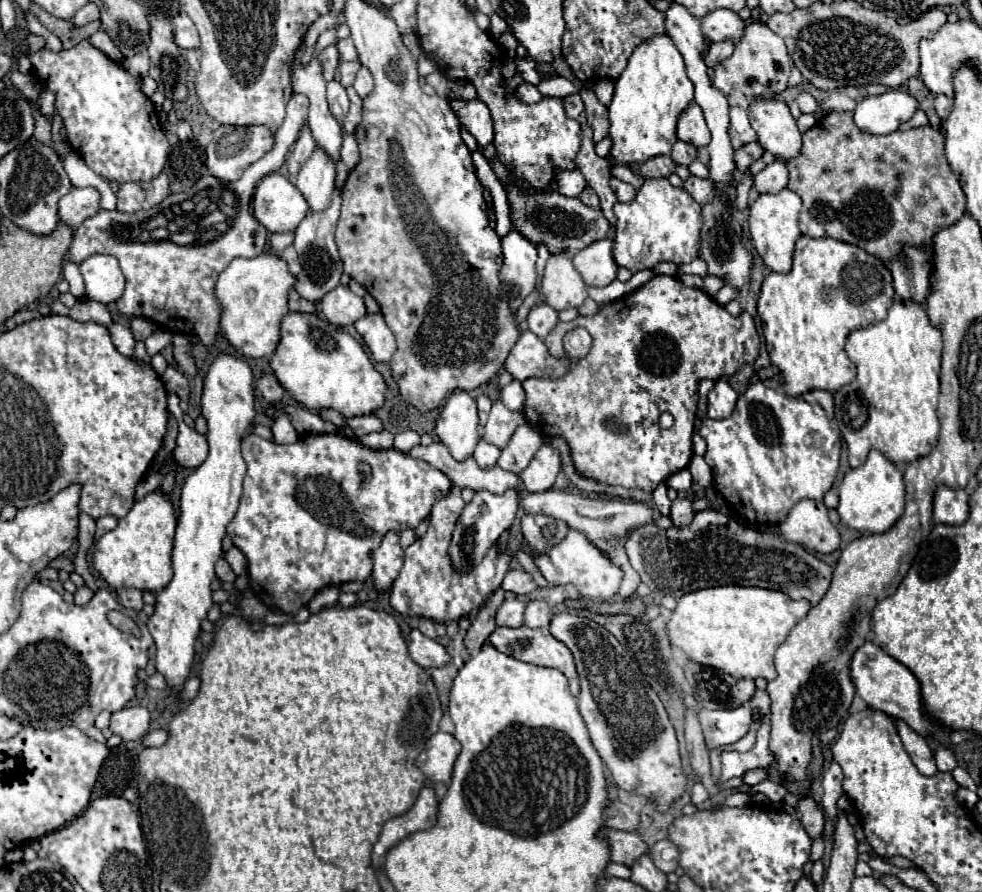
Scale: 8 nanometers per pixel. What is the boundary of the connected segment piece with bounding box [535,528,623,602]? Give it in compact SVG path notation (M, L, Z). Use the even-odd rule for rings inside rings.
M569 528L569 534L565 536L561 544L551 548L549 554L539 556L535 564L543 572L547 582L561 584L561 586L573 584L581 592L581 596L589 596L591 600L599 600L599 602L615 598L619 592L619 584L623 580L623 570L615 566L605 556L605 552L601 552L593 542L589 542L583 532L573 530L573 528Z

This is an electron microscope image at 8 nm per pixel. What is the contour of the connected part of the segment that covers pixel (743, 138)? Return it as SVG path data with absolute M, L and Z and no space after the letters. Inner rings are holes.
M731 108L729 112L731 124L729 124L729 136L731 136L731 146L733 150L739 150L743 144L749 144L753 140L757 140L755 130L749 124L747 112L743 108Z

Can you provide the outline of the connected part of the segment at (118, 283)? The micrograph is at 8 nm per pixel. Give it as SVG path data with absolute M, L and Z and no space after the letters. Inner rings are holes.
M93 254L79 268L85 280L85 290L89 298L101 304L111 304L123 296L125 276L115 256Z

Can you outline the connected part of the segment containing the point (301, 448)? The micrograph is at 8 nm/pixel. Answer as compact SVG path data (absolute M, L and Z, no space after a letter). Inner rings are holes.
M247 434L243 438L243 442L241 442L241 452L243 452L243 458L247 462L247 476L245 476L245 482L243 482L241 504L239 504L239 510L237 510L235 518L229 522L227 536L233 540L235 548L239 548L245 554L245 558L247 558L247 576L249 576L249 588L251 588L251 592L265 606L269 606L271 610L277 610L277 612L281 612L281 614L285 614L289 618L293 618L303 606L307 606L309 600L319 590L323 590L325 586L339 586L339 584L345 584L345 582L365 582L371 576L371 570L373 570L373 552L381 544L381 538L389 530L403 532L409 526L415 528L425 516L429 516L431 506L435 504L435 500L441 498L443 494L447 494L449 488L451 488L451 480L443 472L437 472L435 468L431 468L429 464L425 464L421 460L413 460L407 454L397 452L395 448L389 448L389 450L371 450L371 448L361 446L357 440L349 440L349 438L341 436L341 434L307 434L307 436L301 436L297 442L287 444L287 446L263 440L257 434ZM359 460L371 464L371 468L373 468L373 474L371 474L371 478L365 484L361 484L361 476L357 472L357 462Z

